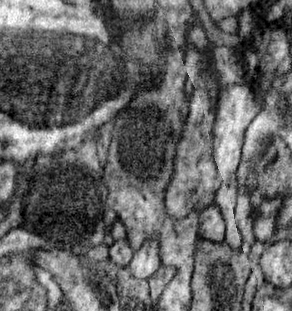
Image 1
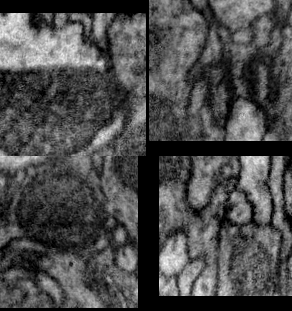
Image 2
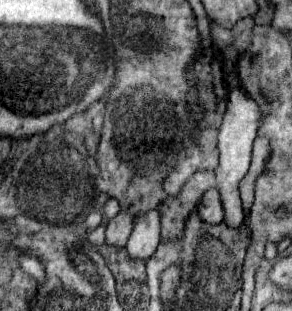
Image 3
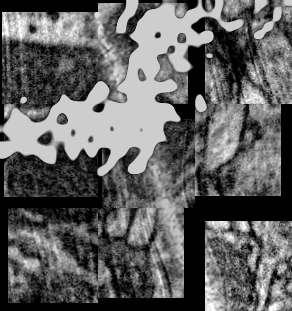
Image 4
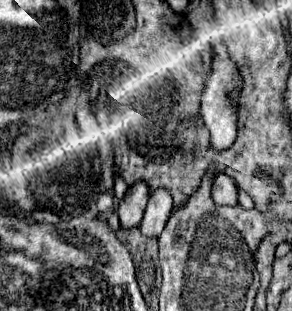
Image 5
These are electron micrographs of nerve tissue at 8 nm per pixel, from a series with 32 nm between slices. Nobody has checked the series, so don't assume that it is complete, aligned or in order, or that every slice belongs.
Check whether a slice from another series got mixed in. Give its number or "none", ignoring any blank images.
none

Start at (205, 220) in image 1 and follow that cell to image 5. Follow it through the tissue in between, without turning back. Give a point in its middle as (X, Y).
(225, 190)

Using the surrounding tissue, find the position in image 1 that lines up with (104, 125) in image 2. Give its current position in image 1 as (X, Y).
(104, 96)

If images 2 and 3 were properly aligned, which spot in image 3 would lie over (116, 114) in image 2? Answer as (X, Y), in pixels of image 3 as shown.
(112, 74)

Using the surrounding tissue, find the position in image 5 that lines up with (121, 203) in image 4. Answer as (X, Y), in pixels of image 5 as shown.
(119, 165)

